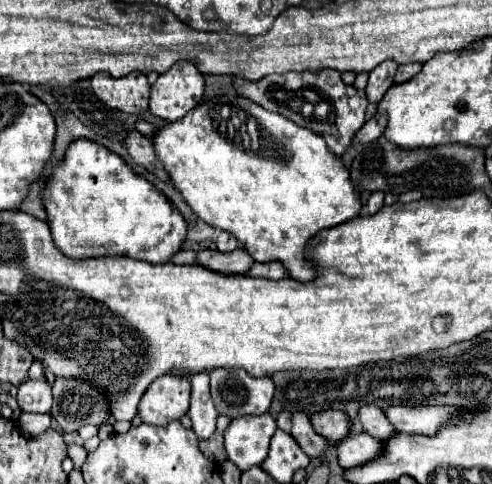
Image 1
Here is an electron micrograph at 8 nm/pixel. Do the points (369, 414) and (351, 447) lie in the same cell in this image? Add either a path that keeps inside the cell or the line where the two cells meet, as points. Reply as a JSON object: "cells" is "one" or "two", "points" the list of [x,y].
{"cells":"two","points":[[364,431],[365,433],[368,433],[371,437],[375,437],[375,439],[384,442]]}

